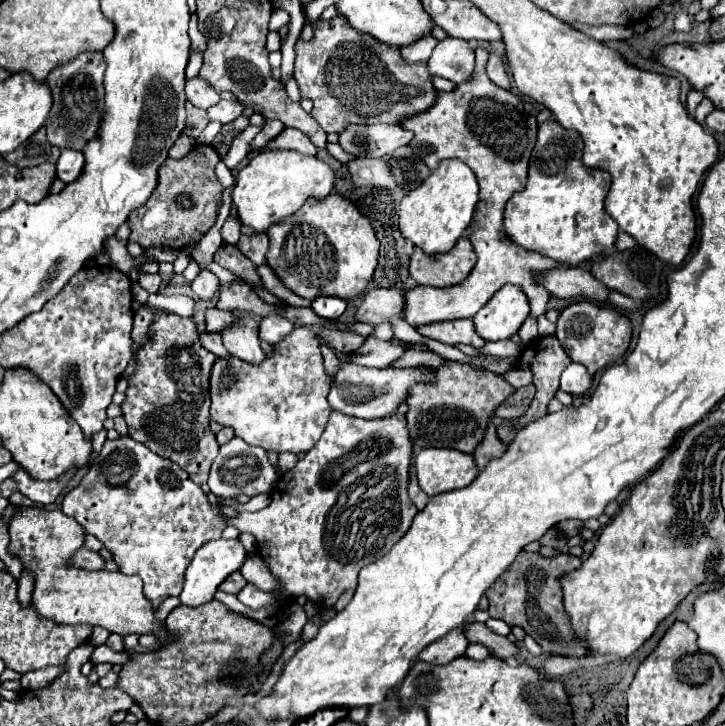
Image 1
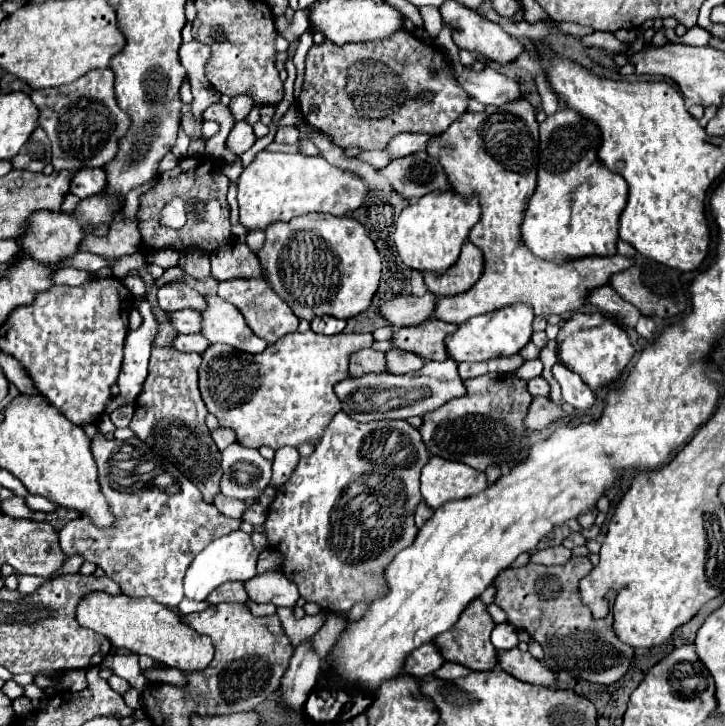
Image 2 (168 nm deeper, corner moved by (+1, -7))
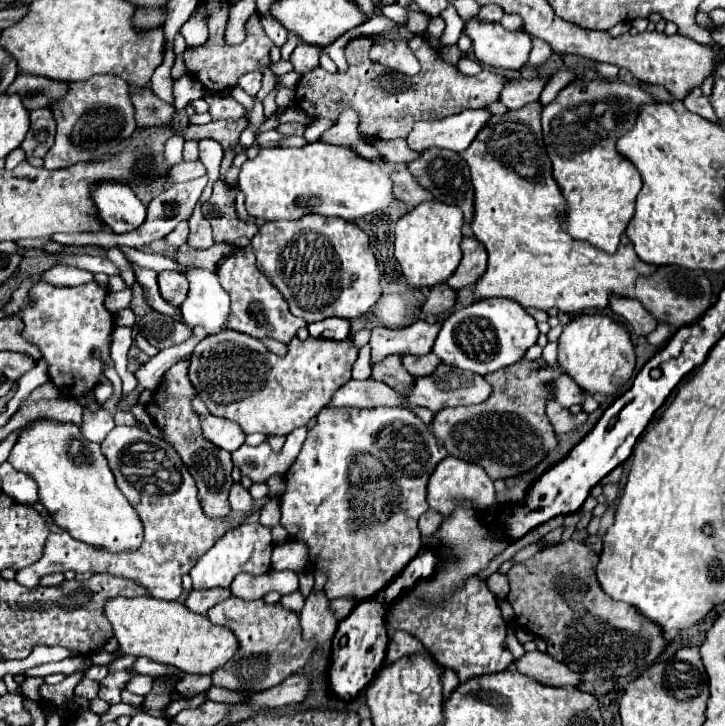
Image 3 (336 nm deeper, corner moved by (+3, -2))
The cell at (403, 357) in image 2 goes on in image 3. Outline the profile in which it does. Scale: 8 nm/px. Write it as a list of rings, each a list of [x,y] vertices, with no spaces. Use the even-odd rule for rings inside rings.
[[[433,352],[431,354],[425,354],[425,356],[413,356],[413,354],[405,354],[401,358],[403,362],[403,368],[411,374],[411,376],[425,376],[425,374],[431,374],[433,368],[441,362]]]

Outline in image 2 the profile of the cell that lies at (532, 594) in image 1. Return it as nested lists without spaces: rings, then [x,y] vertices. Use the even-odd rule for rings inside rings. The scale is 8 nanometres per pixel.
[[[571,557],[565,565],[545,567],[527,563],[519,569],[507,569],[497,579],[495,603],[507,613],[515,629],[525,629],[545,651],[545,663],[553,671],[567,671],[575,679],[613,685],[629,673],[635,661],[635,649],[617,639],[611,615],[593,619],[591,609],[579,599],[579,581],[593,569],[587,557]]]

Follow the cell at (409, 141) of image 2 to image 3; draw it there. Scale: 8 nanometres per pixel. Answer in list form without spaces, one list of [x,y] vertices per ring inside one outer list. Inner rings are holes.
[[[465,110],[443,120],[417,122],[405,140],[407,146],[417,152],[433,146],[461,152],[477,136],[481,126],[485,126],[489,116],[487,110]]]

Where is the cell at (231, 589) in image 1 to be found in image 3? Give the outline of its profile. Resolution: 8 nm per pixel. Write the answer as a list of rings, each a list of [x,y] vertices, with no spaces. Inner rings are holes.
[[[209,588],[209,590],[191,590],[189,598],[185,600],[185,606],[191,610],[191,612],[197,612],[197,614],[205,614],[211,606],[227,600],[231,596],[231,590],[229,588]]]

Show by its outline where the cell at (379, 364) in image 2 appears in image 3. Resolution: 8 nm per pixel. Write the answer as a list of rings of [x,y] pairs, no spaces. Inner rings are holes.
[[[387,356],[381,362],[371,364],[371,378],[389,384],[395,390],[405,390],[405,386],[413,384],[413,376],[401,366],[397,356]]]

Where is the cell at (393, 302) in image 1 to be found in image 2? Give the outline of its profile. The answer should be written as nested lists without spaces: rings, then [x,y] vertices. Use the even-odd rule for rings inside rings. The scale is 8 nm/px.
[[[425,293],[423,297],[395,297],[389,301],[383,301],[379,311],[381,315],[395,327],[407,327],[407,325],[421,325],[427,321],[437,307],[437,295]]]

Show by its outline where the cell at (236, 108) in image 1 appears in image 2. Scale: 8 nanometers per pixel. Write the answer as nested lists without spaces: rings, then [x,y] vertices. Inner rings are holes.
[[[237,95],[237,97],[231,99],[229,109],[233,111],[233,115],[235,115],[237,121],[243,121],[243,119],[249,115],[249,111],[251,111],[253,105],[255,105],[255,103],[251,103],[251,97],[249,97],[249,95]]]

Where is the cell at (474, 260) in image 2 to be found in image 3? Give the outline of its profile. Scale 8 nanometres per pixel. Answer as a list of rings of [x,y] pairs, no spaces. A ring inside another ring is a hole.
[[[465,236],[461,240],[461,250],[463,250],[463,260],[447,280],[447,286],[453,290],[475,284],[487,268],[487,252],[483,244],[477,242],[473,236]]]

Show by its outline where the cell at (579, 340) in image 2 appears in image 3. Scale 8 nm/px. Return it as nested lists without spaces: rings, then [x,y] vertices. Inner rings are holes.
[[[579,314],[565,328],[559,338],[561,368],[591,394],[615,394],[635,370],[635,352],[629,330],[605,314]]]

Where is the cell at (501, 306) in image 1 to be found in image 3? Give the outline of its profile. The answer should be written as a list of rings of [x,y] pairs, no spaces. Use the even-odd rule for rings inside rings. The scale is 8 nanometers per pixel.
[[[485,298],[471,306],[453,312],[441,326],[433,352],[451,366],[469,370],[473,374],[489,374],[499,368],[519,362],[527,348],[537,342],[539,328],[525,308],[509,298]]]

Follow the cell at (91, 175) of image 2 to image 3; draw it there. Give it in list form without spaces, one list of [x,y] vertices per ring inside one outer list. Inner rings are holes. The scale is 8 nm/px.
[[[101,180],[91,184],[91,194],[99,216],[109,228],[119,232],[131,232],[145,220],[147,208],[133,194],[133,190],[117,180]]]

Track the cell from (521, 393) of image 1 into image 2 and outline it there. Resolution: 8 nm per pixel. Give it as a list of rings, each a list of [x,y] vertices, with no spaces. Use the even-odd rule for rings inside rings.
[[[535,397],[529,411],[527,411],[527,417],[525,417],[525,425],[527,425],[527,431],[543,431],[543,429],[549,429],[553,423],[561,421],[565,415],[565,411],[557,405],[551,403],[551,399],[547,397]]]

